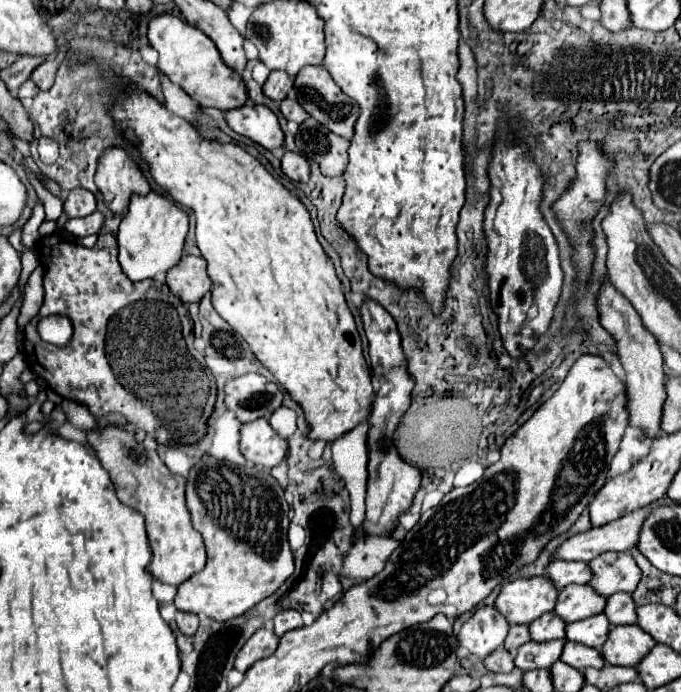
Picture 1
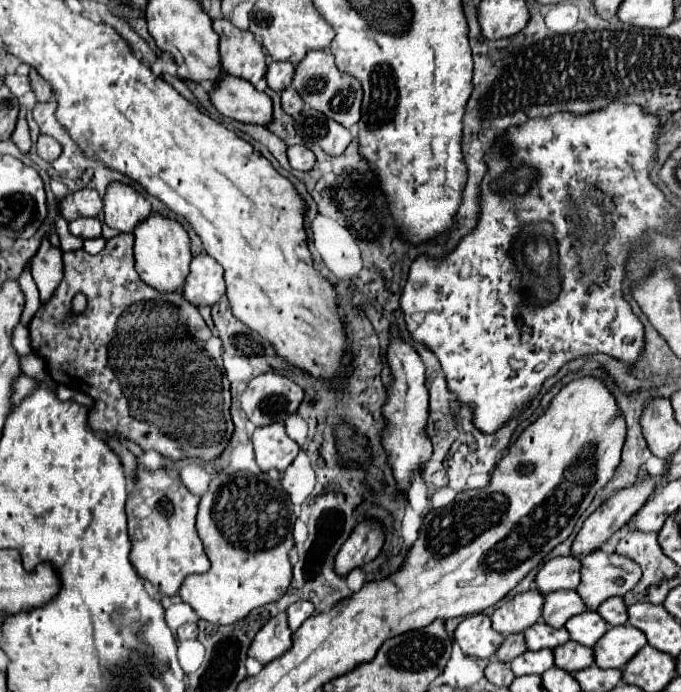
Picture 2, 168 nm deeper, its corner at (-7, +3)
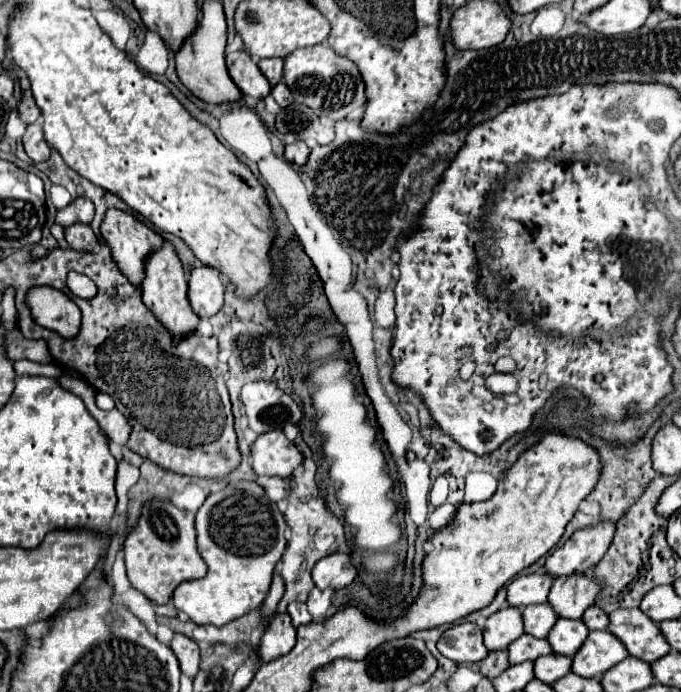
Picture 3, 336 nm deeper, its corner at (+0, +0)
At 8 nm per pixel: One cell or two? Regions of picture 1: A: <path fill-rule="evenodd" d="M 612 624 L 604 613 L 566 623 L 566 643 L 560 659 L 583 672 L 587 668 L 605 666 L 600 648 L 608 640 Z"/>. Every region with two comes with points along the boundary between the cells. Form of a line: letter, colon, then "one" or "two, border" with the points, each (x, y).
A: two, border (566, 640), (586, 644), (599, 650)

